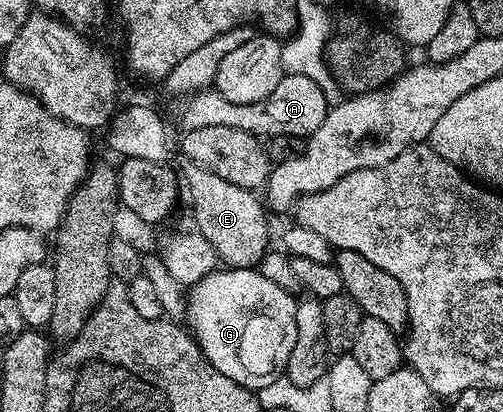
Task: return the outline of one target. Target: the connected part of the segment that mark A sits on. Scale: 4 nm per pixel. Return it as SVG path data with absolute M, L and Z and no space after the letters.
M286 74L281 79L279 88L267 96L267 100L255 100L255 104L231 104L231 100L223 100L223 96L215 88L202 90L192 95L189 107L182 116L182 127L185 130L195 128L239 128L243 132L251 132L258 136L290 134L299 140L308 139L309 135L323 124L326 114L331 109L331 102L325 99L322 83L311 80L307 76Z

